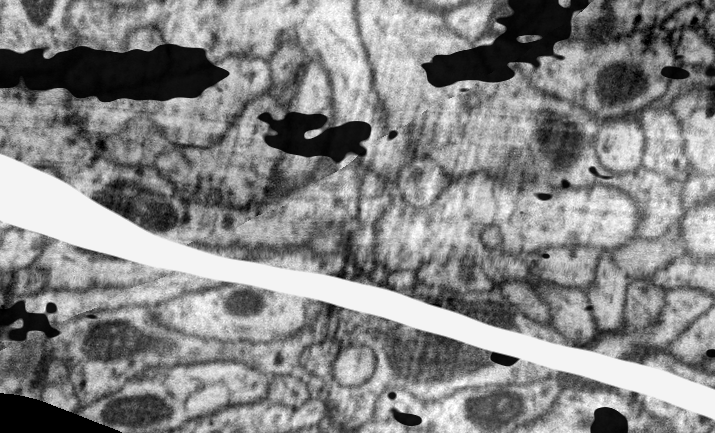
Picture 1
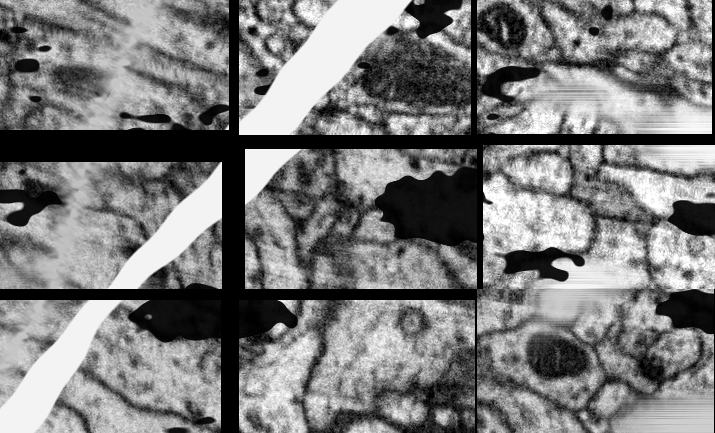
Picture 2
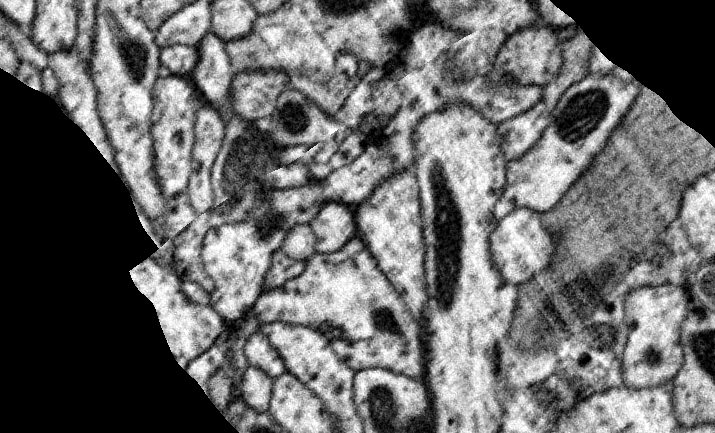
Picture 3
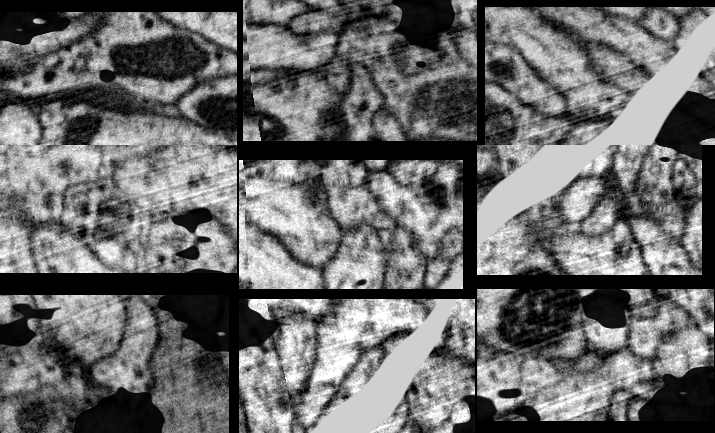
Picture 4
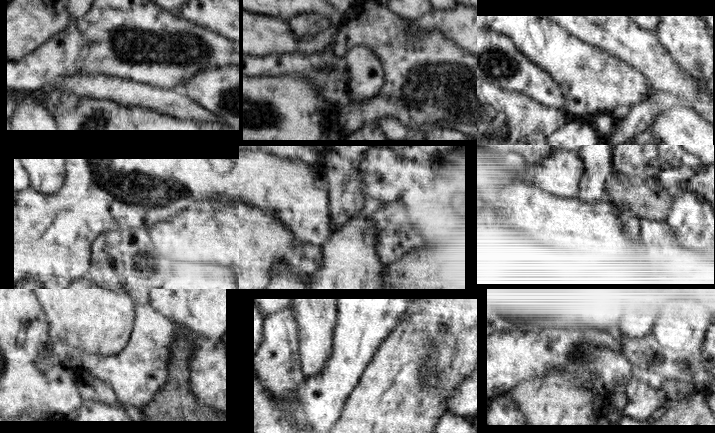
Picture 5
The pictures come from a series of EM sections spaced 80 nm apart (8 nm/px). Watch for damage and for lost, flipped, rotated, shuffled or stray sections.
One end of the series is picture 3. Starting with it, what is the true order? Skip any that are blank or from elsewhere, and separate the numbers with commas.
3, 4, 5, 1, 2

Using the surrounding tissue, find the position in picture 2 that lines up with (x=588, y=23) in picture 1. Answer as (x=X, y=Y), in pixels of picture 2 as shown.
(x=505, y=405)

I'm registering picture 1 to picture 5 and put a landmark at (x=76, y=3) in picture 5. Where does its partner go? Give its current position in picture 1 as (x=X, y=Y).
(x=56, y=372)

